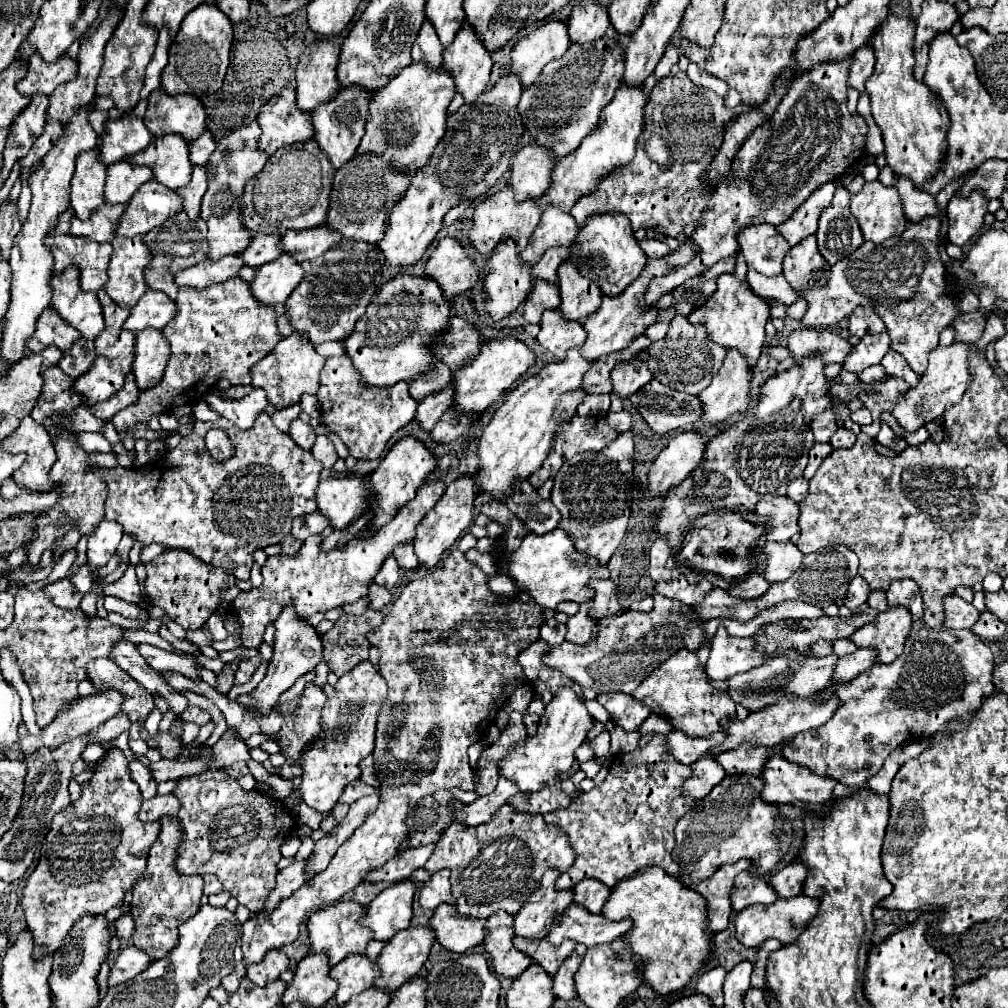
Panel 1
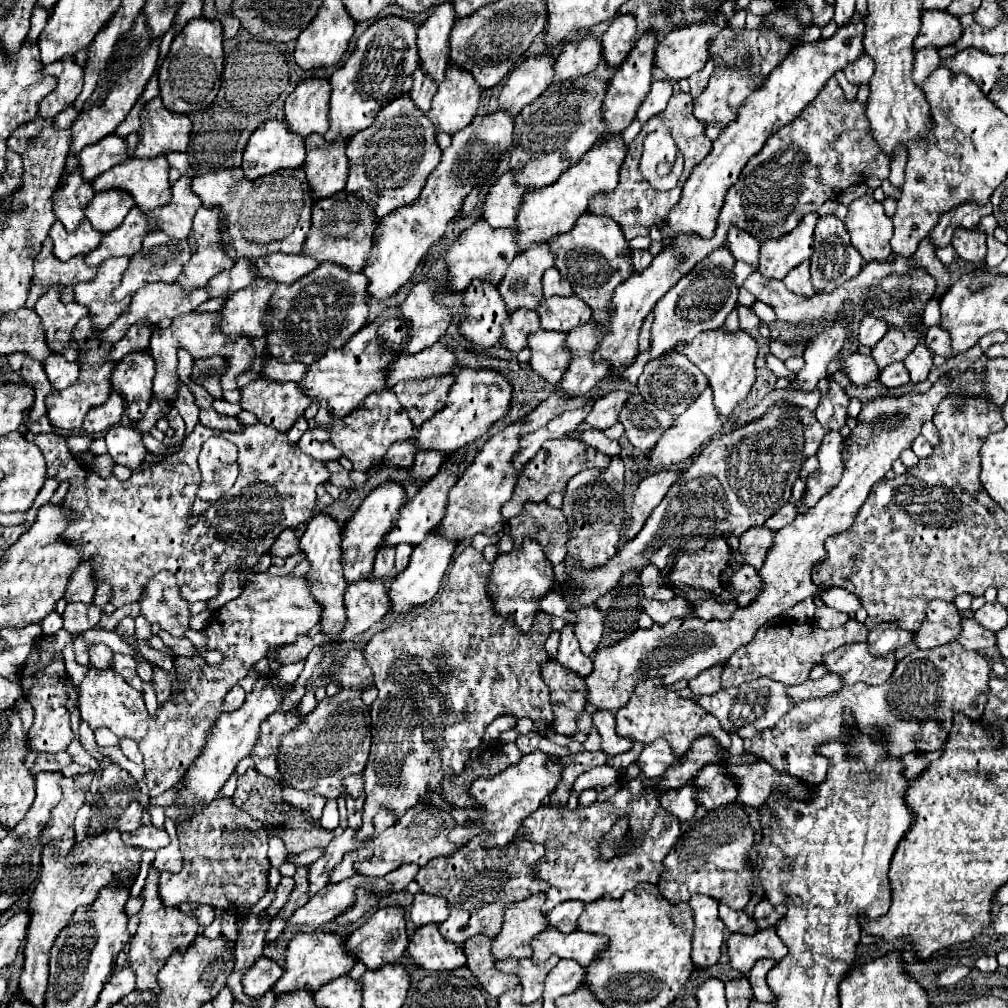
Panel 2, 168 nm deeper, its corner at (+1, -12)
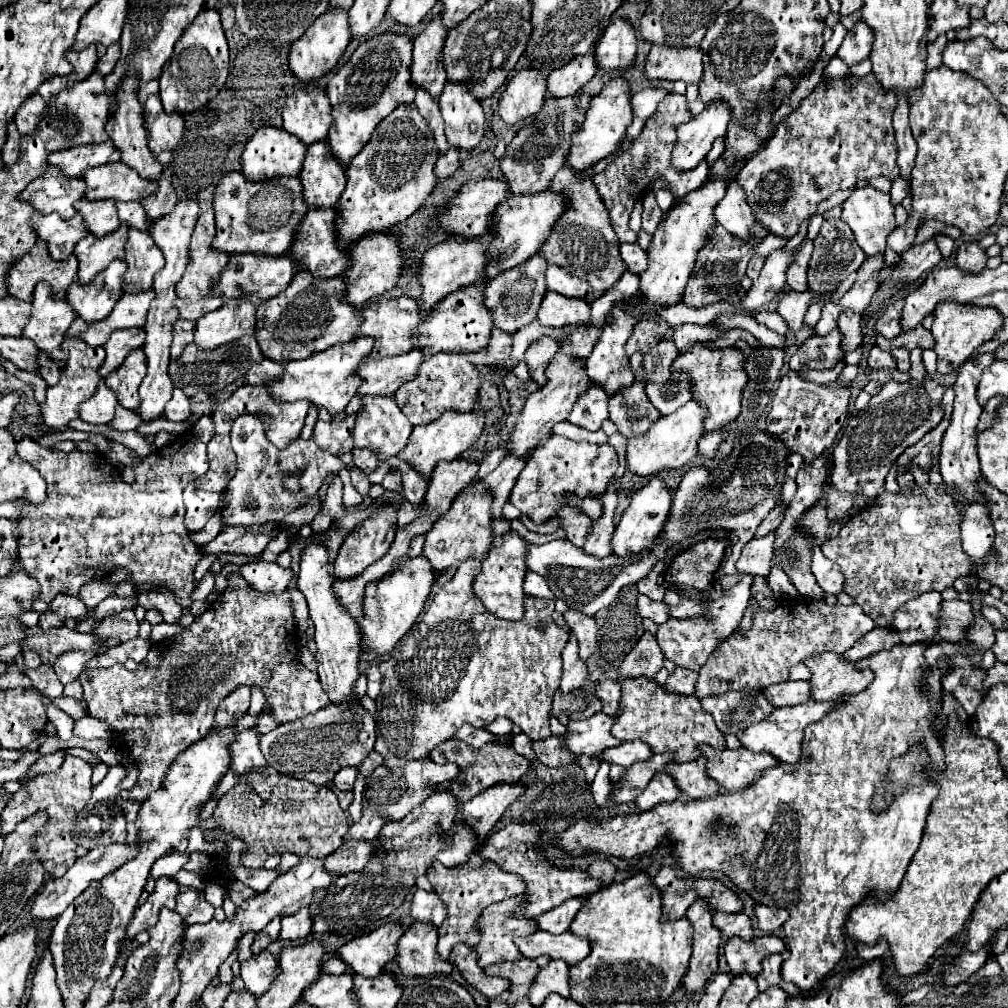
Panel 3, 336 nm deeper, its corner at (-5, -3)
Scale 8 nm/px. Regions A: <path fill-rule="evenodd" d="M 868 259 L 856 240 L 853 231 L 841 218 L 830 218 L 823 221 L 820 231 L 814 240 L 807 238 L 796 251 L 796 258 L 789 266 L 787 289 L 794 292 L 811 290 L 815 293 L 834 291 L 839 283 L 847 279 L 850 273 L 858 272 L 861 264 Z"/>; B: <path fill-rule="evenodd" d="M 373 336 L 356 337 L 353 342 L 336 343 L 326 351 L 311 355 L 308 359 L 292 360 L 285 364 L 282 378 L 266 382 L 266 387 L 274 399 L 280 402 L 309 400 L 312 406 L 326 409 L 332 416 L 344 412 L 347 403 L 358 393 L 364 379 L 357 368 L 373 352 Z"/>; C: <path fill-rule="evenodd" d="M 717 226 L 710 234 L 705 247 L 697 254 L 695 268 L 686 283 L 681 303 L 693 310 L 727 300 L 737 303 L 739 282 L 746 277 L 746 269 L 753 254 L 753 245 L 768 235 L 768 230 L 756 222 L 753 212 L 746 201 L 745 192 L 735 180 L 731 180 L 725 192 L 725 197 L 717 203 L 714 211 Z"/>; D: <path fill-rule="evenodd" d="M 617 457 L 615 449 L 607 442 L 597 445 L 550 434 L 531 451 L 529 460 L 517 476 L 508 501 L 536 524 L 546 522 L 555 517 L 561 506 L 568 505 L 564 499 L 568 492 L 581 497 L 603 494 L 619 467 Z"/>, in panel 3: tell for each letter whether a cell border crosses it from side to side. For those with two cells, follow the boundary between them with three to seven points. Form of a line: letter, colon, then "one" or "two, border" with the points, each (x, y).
A: two, border (813, 240), (813, 249), (808, 261), (807, 270), (809, 289)
B: one
C: two, border (755, 221), (752, 226), (754, 236), (750, 242), (743, 241), (718, 225)
D: one

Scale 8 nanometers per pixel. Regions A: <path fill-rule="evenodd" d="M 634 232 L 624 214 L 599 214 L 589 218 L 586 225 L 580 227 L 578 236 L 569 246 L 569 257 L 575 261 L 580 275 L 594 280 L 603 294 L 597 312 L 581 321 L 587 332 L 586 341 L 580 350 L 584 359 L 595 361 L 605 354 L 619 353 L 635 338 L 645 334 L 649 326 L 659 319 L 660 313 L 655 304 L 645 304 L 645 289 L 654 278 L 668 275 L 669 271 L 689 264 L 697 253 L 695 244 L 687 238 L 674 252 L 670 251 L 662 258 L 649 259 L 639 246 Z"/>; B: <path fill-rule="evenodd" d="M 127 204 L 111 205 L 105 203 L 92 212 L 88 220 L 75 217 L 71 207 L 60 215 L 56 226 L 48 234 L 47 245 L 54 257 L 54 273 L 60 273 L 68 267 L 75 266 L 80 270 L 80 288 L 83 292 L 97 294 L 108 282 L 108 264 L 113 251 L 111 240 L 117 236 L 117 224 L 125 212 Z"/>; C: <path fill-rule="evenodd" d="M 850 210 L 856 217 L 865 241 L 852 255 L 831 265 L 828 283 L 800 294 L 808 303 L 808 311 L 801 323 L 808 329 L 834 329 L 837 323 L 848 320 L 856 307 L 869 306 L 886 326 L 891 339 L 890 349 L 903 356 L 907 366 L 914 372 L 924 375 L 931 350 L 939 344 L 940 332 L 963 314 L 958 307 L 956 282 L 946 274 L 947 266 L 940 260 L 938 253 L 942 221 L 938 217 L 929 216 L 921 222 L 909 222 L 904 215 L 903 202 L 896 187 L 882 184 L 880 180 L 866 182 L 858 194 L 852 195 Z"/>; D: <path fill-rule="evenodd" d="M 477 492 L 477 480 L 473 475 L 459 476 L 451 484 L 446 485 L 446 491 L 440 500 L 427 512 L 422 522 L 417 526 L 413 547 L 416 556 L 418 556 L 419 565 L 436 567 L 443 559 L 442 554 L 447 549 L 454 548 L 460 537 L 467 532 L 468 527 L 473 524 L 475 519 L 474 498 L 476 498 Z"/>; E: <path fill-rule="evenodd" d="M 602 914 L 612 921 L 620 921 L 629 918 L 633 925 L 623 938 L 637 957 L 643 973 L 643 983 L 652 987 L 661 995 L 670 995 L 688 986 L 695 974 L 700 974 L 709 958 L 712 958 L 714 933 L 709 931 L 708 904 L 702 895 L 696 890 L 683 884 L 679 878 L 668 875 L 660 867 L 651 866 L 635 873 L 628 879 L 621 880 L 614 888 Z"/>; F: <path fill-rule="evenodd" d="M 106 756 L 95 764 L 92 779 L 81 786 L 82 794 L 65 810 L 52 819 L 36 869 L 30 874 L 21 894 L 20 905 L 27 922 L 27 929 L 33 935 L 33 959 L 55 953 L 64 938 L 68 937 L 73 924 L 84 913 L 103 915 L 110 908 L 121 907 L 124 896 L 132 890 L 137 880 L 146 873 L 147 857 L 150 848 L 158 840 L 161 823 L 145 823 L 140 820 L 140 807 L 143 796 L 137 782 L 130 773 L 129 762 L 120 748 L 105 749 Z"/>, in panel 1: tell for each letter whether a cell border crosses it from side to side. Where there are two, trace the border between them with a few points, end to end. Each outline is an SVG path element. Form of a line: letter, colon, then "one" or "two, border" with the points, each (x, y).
A: two, border (649, 259), (640, 273), (617, 295), (602, 295)
B: two, border (75, 217), (69, 226), (73, 234), (110, 242)
C: two, border (909, 222), (901, 232), (893, 237), (884, 239), (880, 243), (869, 240), (865, 241)
D: one
E: one
F: one

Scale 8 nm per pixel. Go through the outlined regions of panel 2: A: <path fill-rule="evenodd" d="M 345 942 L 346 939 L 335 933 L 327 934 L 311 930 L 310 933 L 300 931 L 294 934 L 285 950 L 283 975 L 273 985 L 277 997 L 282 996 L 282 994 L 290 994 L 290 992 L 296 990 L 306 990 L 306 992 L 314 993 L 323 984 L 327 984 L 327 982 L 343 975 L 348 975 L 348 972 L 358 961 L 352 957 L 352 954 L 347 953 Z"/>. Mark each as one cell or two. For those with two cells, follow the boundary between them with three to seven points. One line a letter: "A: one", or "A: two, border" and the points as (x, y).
A: one

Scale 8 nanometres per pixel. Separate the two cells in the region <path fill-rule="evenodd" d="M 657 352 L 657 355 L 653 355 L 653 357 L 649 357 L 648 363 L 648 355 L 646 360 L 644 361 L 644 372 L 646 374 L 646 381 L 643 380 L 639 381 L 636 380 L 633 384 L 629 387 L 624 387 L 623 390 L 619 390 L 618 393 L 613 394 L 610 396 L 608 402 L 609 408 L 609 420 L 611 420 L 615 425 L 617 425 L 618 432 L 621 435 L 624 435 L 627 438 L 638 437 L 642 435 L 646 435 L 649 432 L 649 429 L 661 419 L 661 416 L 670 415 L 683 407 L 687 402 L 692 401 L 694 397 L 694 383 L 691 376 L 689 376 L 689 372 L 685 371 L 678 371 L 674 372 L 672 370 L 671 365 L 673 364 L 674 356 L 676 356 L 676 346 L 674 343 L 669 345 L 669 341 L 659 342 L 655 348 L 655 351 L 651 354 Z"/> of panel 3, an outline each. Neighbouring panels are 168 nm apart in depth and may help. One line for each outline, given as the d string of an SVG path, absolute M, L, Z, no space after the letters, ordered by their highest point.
M669 341L659 342L655 348L655 351L651 354L657 352L657 355L653 355L653 357L649 357L648 363L648 355L646 360L644 361L644 372L646 374L645 381L645 392L649 396L649 401L653 403L653 406L658 409L662 416L670 415L683 407L687 402L692 401L694 397L694 383L691 376L689 376L689 372L678 371L674 372L672 370L671 365L673 364L674 356L676 356L676 346L674 343L669 345Z
M636 380L629 387L610 396L608 408L609 420L627 438L646 435L662 416L649 401L643 380Z

